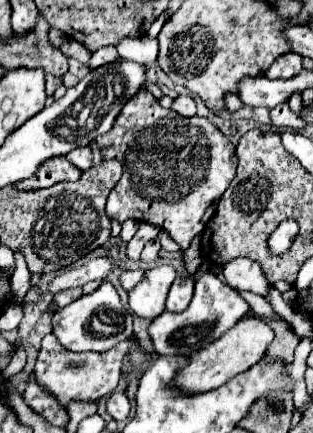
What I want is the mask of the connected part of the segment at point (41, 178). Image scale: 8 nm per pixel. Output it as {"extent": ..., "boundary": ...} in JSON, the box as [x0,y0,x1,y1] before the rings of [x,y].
{"extent":[16,156,80,190],"boundary":[[[54,156],[50,160],[46,160],[46,164],[42,164],[36,174],[32,174],[30,178],[22,180],[16,184],[18,190],[40,190],[40,188],[50,188],[58,182],[74,182],[80,178],[80,170],[70,164],[64,156]]]}

